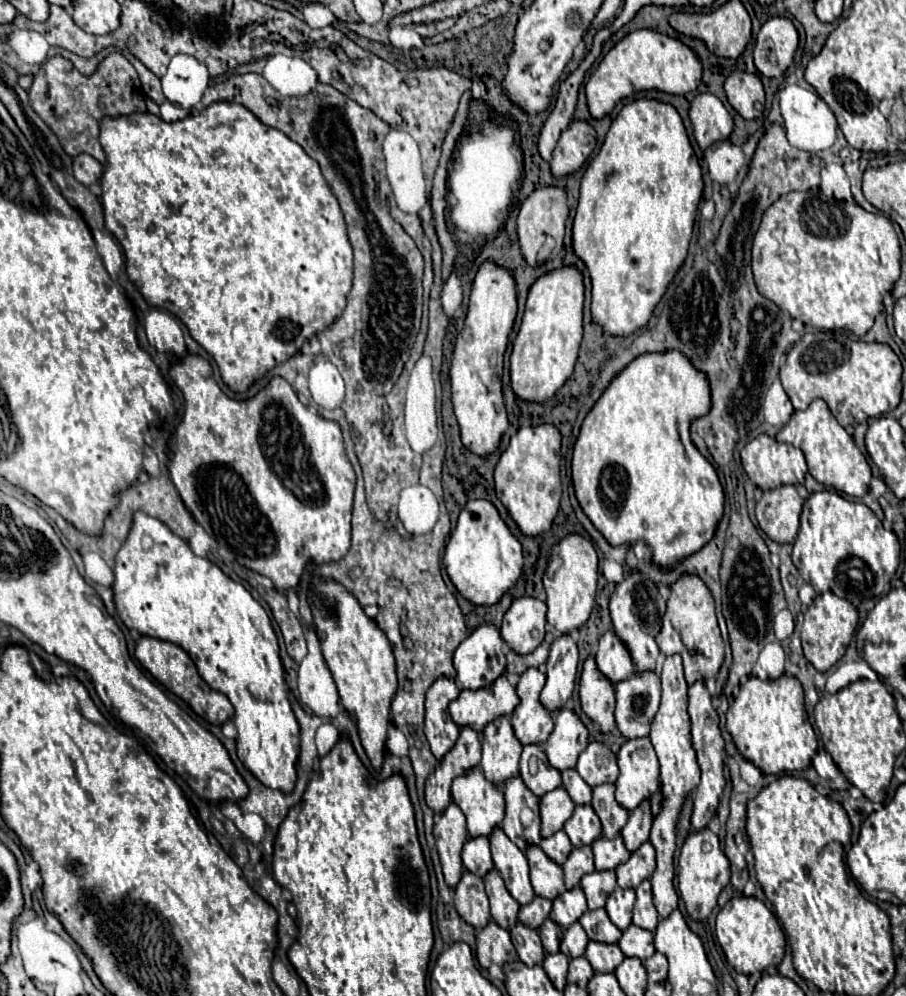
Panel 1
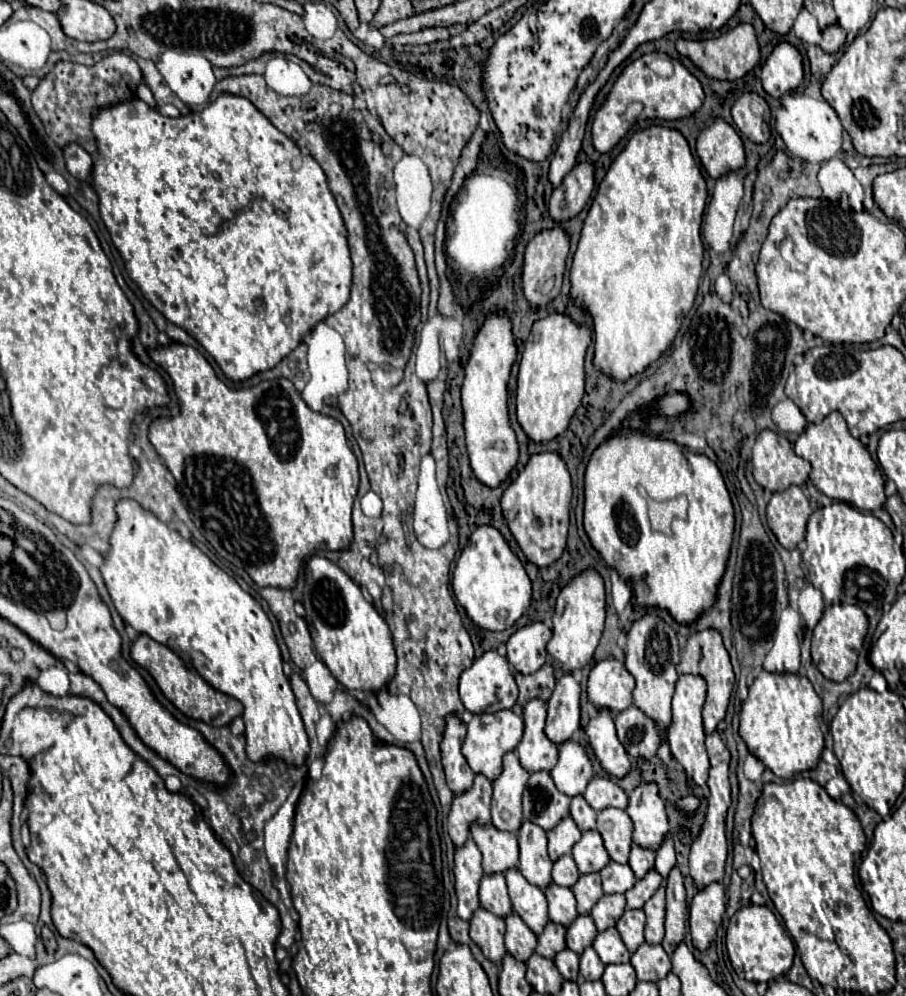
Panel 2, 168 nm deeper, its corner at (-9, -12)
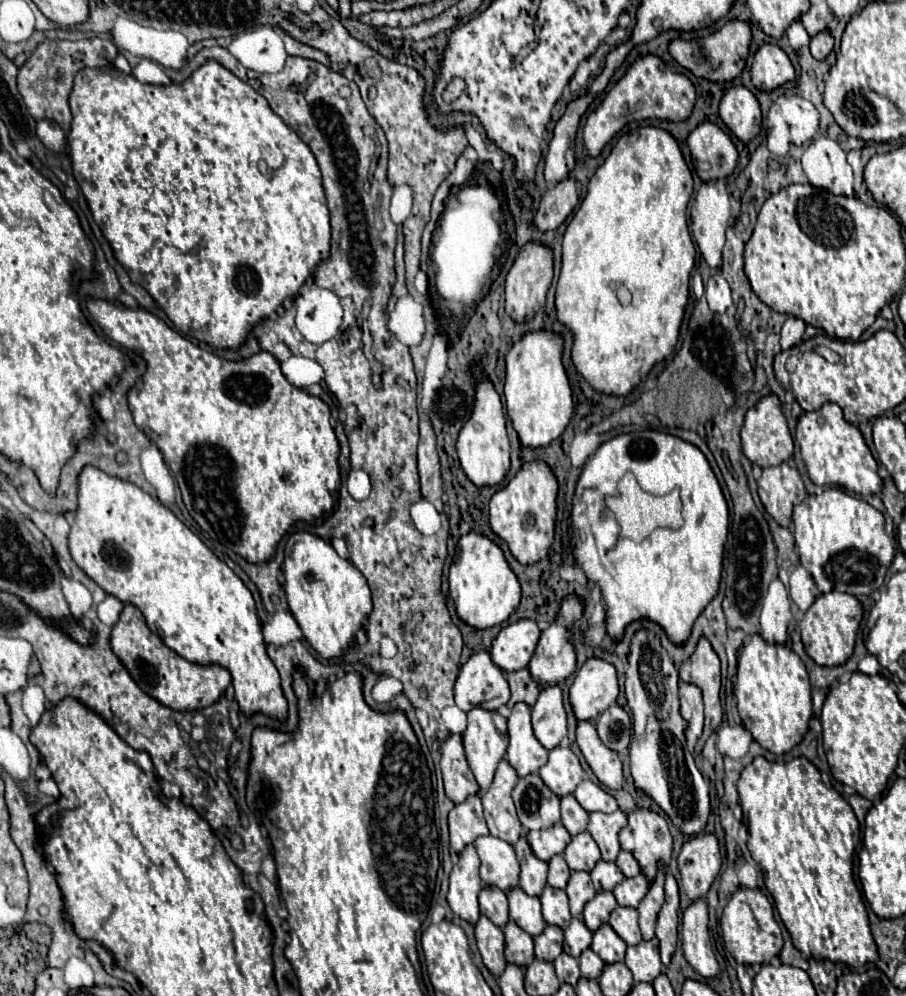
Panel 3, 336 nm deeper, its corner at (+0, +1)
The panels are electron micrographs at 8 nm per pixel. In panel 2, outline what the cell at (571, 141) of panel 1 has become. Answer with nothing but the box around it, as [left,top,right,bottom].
[549,163,593,223]

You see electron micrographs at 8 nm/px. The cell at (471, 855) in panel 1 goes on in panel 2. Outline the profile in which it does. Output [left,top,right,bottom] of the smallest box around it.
[479,875,513,919]

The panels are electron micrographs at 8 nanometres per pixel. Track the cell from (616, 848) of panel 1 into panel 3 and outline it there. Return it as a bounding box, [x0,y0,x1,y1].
[590,860,624,892]

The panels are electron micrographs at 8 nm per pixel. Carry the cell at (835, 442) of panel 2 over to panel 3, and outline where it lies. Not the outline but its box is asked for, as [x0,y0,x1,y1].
[794,404,882,496]

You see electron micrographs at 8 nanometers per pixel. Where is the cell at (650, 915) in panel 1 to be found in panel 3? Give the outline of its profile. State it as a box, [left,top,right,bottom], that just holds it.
[638,864,664,940]

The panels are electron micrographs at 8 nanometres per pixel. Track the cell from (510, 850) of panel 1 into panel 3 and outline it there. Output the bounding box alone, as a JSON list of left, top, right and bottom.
[508,886,546,936]

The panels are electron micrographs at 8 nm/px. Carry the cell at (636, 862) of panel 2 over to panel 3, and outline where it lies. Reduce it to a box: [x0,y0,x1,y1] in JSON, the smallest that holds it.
[616,852,640,878]

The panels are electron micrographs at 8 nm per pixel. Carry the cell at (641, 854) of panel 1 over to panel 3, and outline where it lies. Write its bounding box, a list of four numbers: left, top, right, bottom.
[614,874,650,906]

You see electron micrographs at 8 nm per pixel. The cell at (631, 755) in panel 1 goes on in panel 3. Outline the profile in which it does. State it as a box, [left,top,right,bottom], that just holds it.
[620,806,672,882]

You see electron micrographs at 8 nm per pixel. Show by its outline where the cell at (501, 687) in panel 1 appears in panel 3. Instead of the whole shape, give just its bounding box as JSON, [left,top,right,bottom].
[462,708,508,790]

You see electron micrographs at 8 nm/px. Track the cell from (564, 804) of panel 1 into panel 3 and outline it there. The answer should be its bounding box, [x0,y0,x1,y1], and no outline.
[528,822,570,862]

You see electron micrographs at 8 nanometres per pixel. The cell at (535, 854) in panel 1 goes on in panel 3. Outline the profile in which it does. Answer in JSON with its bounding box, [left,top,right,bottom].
[540,886,572,928]

